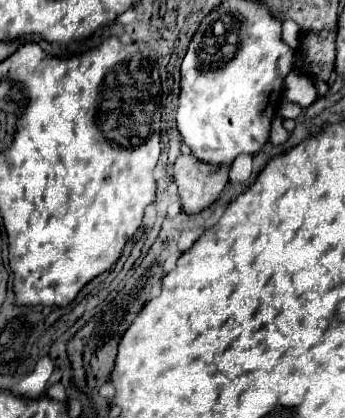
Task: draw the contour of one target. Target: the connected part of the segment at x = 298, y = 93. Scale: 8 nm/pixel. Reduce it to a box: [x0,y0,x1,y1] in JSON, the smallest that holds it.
[284,71,318,108]

